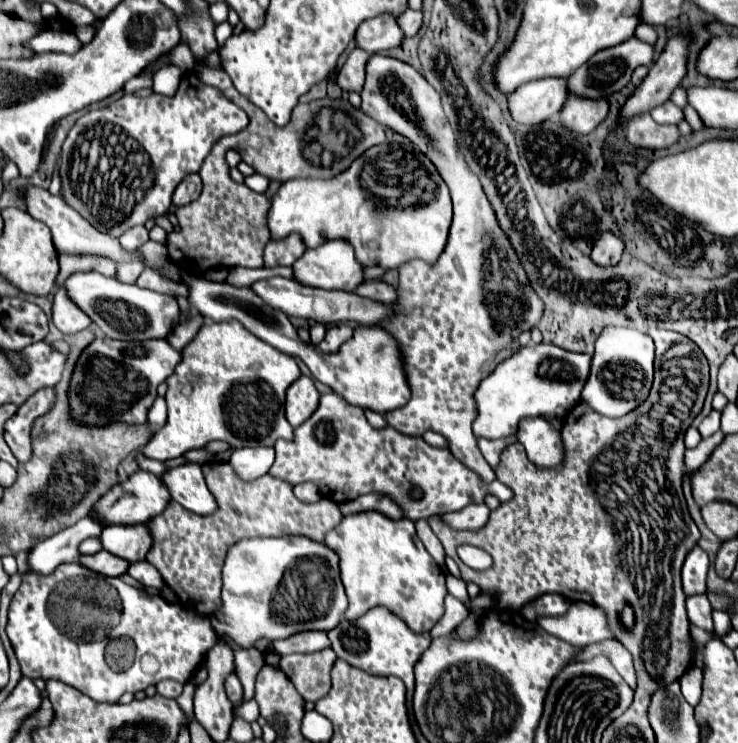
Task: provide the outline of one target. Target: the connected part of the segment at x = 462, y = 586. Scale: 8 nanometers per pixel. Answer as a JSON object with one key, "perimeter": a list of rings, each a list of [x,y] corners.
{"perimeter":[[[446,575],[446,585],[448,585],[448,591],[450,591],[456,599],[460,599],[466,607],[470,605],[470,597],[468,597],[468,593],[466,593],[466,583],[464,583],[462,579],[456,579],[456,577],[452,577],[452,575]]]}

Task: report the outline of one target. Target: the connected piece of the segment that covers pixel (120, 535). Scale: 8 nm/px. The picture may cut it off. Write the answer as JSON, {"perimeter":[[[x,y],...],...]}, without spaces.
{"perimeter":[[[110,525],[100,535],[102,547],[130,563],[142,561],[152,545],[146,525]]]}

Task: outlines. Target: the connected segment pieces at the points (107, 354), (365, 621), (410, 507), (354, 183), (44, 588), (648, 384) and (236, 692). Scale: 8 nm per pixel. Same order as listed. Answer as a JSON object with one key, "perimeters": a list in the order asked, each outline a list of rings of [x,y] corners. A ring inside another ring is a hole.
{"perimeters":[[[[96,337],[80,353],[70,377],[70,417],[74,421],[84,421],[84,425],[108,425],[108,421],[142,425],[156,399],[158,385],[172,375],[178,361],[180,351],[174,351],[166,339],[116,341],[108,337]]],[[[374,607],[356,621],[342,619],[336,629],[328,631],[328,637],[332,641],[332,649],[340,659],[372,675],[394,675],[402,679],[406,685],[406,695],[412,699],[414,663],[430,645],[428,633],[412,633],[412,629],[408,629],[408,625],[404,625],[404,621],[400,621],[400,617],[396,617],[390,609]]],[[[336,393],[322,395],[312,417],[294,429],[294,439],[278,439],[274,449],[276,461],[268,471],[272,477],[288,481],[290,485],[310,481],[318,485],[318,491],[324,499],[332,499],[336,503],[352,501],[358,495],[372,491],[386,493],[412,521],[460,511],[470,503],[482,503],[488,491],[502,503],[512,499],[512,491],[504,483],[482,483],[468,467],[452,457],[450,449],[436,449],[422,437],[402,435],[392,427],[370,427],[364,411],[360,407],[348,405]],[[412,489],[420,489],[422,497],[414,499]]],[[[382,143],[362,153],[344,173],[332,179],[290,179],[288,183],[282,183],[272,197],[266,223],[272,239],[280,241],[298,233],[306,249],[314,249],[332,239],[346,239],[354,245],[356,259],[364,267],[398,269],[412,259],[434,265],[448,241],[452,201],[446,181],[424,153],[410,149],[410,143]]],[[[78,561],[74,563],[64,563],[60,565],[52,575],[48,577],[42,577],[38,573],[24,573],[22,575],[22,585],[20,589],[16,591],[16,595],[12,597],[12,603],[10,603],[10,609],[8,609],[8,625],[6,625],[6,633],[8,633],[8,639],[14,647],[14,653],[16,653],[16,659],[20,663],[20,669],[22,669],[22,675],[30,677],[30,679],[58,679],[58,681],[64,681],[72,687],[76,687],[78,691],[82,691],[84,695],[92,697],[94,701],[110,701],[110,703],[116,703],[122,693],[130,691],[130,693],[136,693],[136,691],[142,691],[146,689],[148,685],[156,685],[158,681],[162,679],[174,679],[178,683],[188,683],[188,679],[192,677],[192,673],[200,667],[200,663],[204,661],[208,649],[216,643],[216,635],[212,631],[212,625],[210,625],[210,619],[208,617],[202,617],[198,615],[196,611],[192,609],[186,609],[182,605],[170,605],[166,599],[162,599],[160,595],[148,595],[146,591],[142,589],[136,589],[136,587],[130,587],[126,583],[122,583],[120,579],[116,577],[104,577],[104,575],[98,575],[98,573],[88,573],[86,567],[82,567]]],[[[606,327],[596,339],[596,353],[592,357],[592,369],[582,389],[582,401],[588,401],[592,409],[606,417],[624,417],[638,405],[642,405],[652,389],[654,379],[654,343],[648,335],[626,329]]],[[[230,673],[224,681],[224,687],[226,687],[226,693],[228,693],[228,699],[232,703],[242,703],[242,683],[240,679],[236,677],[236,673]]]]}

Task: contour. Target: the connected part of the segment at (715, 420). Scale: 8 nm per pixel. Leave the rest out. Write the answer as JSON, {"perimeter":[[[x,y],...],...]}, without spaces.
{"perimeter":[[[712,411],[712,413],[700,423],[700,427],[698,427],[698,431],[700,431],[702,437],[708,437],[708,435],[716,433],[718,429],[720,429],[720,413],[718,413],[718,411]]]}

